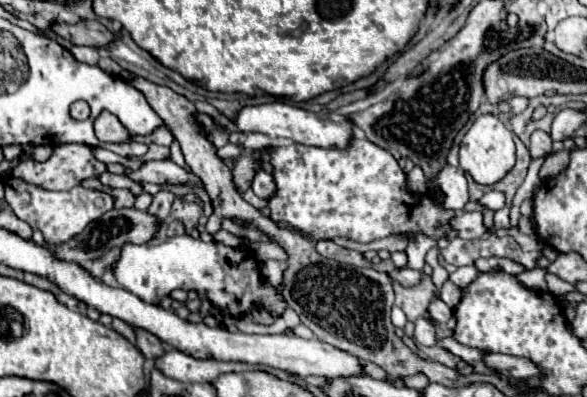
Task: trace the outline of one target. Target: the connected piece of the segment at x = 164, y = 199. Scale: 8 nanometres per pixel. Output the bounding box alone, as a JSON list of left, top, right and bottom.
[147,192,175,228]

